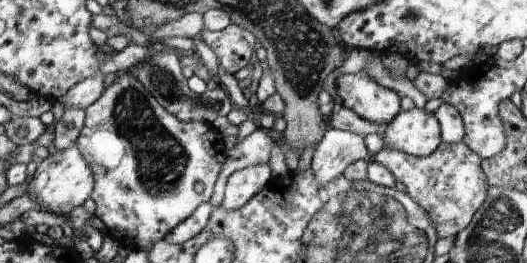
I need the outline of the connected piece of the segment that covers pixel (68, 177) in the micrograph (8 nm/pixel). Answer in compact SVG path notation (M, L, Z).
M76 145L48 154L43 158L37 170L29 181L27 193L42 210L52 213L68 214L82 205L86 199L91 197L94 191L95 176L90 167L83 160L83 154Z

